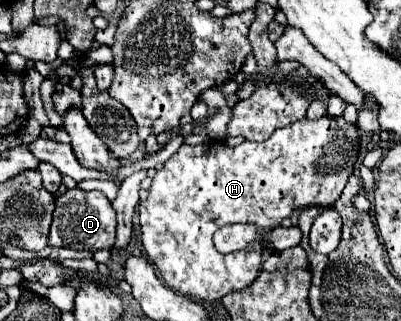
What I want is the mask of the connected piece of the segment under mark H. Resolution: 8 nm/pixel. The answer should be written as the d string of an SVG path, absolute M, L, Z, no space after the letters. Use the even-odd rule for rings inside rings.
M329 115L315 121L301 119L287 127L279 127L267 141L261 143L243 141L237 147L227 147L223 141L205 141L201 145L183 145L165 163L165 167L157 171L149 197L139 203L143 249L159 269L163 281L181 295L197 297L201 301L219 301L231 291L245 289L261 269L261 233L277 229L281 221L291 217L291 213L297 209L333 205L339 199L343 185L347 185L349 175L353 173L359 149L361 139L357 125L347 123L343 117ZM329 141L341 141L345 149L325 149ZM231 223L257 225L259 237L243 251L221 255L213 247L213 233Z

